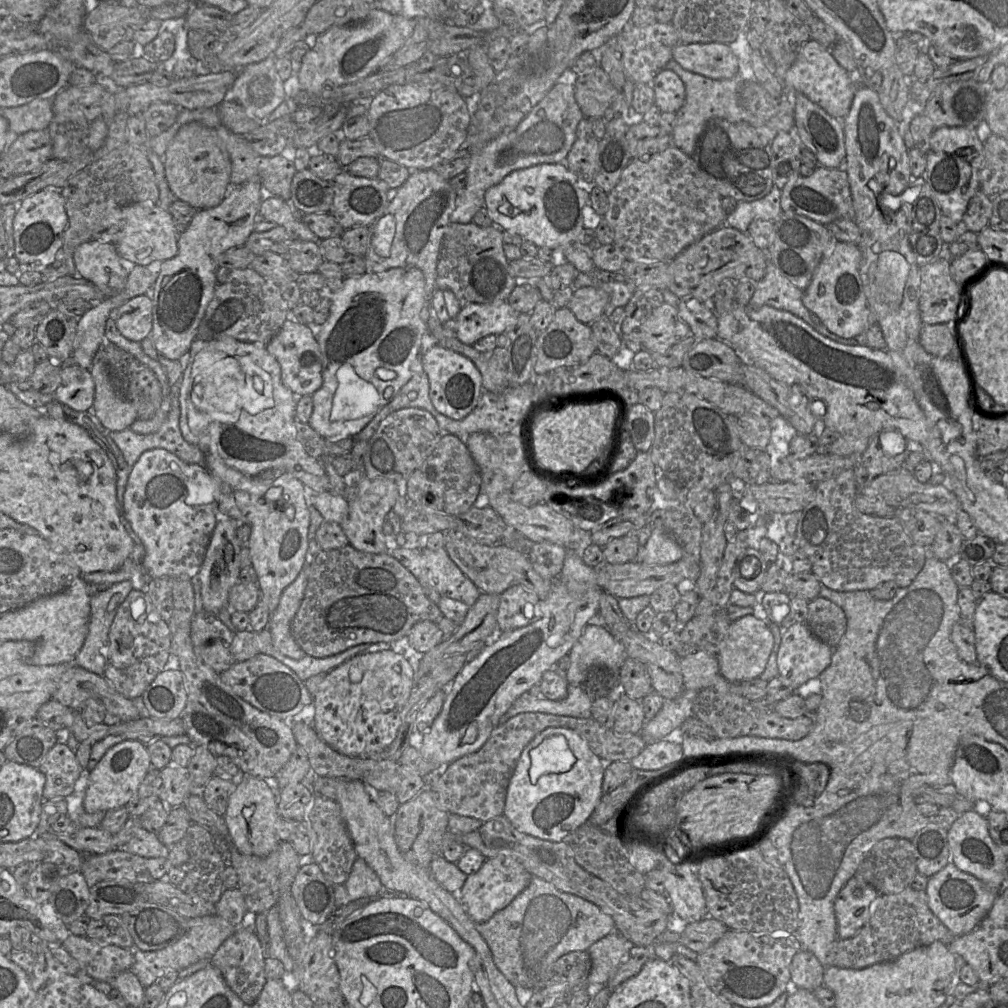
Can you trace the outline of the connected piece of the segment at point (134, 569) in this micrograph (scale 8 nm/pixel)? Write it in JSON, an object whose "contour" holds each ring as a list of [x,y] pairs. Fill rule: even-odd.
{"contour":[[[122,515],[122,525],[134,542],[133,551],[123,565],[115,571],[98,571],[81,574],[86,583],[109,584],[125,580],[138,581],[141,573],[144,573],[142,560],[145,554],[144,546],[138,535],[133,531],[125,515]]]}

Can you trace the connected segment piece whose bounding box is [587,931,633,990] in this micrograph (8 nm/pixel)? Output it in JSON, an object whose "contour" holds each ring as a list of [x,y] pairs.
{"contour":[[[617,931],[593,943],[587,951],[591,958],[588,986],[595,990],[606,985],[620,964],[628,957],[632,947],[633,943]]]}

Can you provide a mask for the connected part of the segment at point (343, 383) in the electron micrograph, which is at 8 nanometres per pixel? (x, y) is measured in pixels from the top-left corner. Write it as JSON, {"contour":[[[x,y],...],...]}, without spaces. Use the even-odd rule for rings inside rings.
{"contour":[[[385,269],[381,271],[369,271],[369,273],[362,273],[356,277],[347,278],[342,286],[335,292],[328,292],[331,298],[330,313],[327,320],[322,326],[314,326],[313,331],[317,337],[321,351],[322,359],[322,386],[313,393],[313,412],[310,417],[309,425],[327,442],[334,442],[347,437],[356,436],[373,418],[374,416],[389,402],[384,398],[384,391],[386,388],[392,388],[393,396],[397,395],[402,386],[404,386],[412,377],[411,365],[417,357],[422,340],[427,329],[427,310],[429,308],[429,299],[426,291],[425,281],[420,275],[399,275],[393,270]],[[383,368],[395,373],[392,380],[382,380],[376,377],[377,369]]]}

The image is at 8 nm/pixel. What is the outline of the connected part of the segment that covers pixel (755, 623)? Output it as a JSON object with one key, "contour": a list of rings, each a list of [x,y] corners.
{"contour":[[[754,615],[744,616],[731,623],[717,659],[720,674],[731,683],[760,678],[764,672],[774,646],[774,637],[768,620],[761,620]]]}

